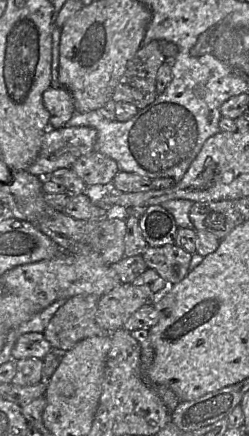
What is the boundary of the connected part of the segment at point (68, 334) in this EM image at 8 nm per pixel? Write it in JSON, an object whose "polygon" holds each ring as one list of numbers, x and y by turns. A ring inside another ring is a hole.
{"polygon":[[73,296,57,310,43,332,55,349,71,350,80,341,94,336,110,334,96,322,100,296]]}

